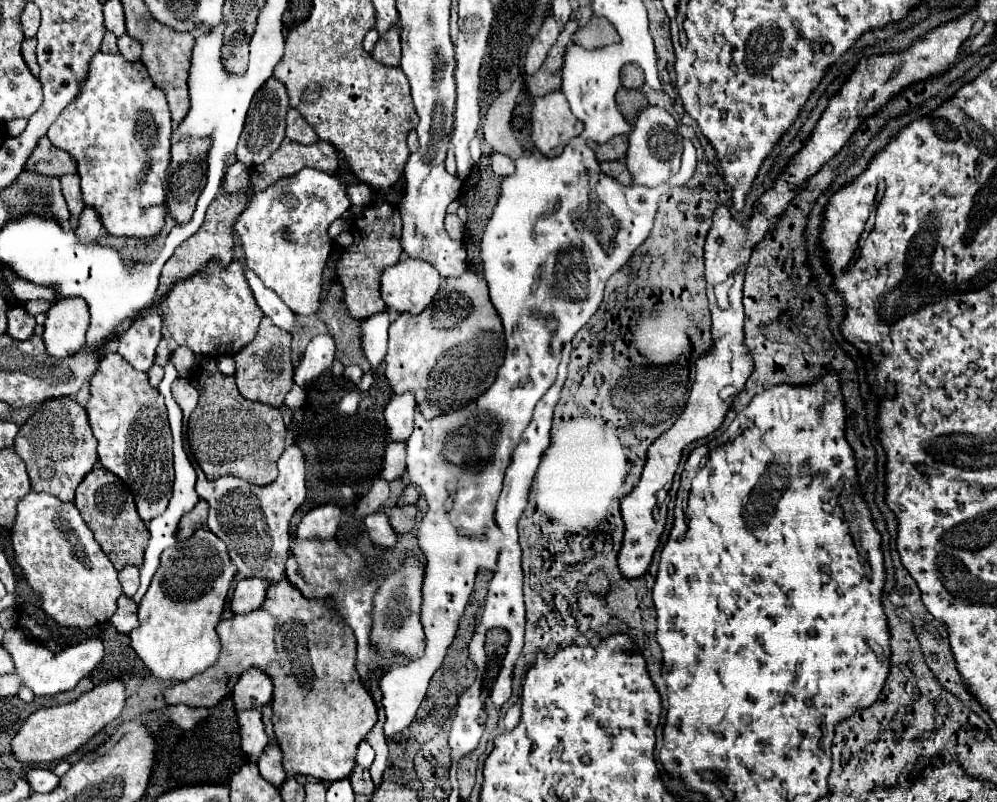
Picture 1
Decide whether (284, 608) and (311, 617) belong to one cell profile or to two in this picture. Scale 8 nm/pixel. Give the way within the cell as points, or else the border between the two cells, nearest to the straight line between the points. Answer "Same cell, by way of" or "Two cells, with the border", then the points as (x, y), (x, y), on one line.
Same cell, by way of (298, 616)

